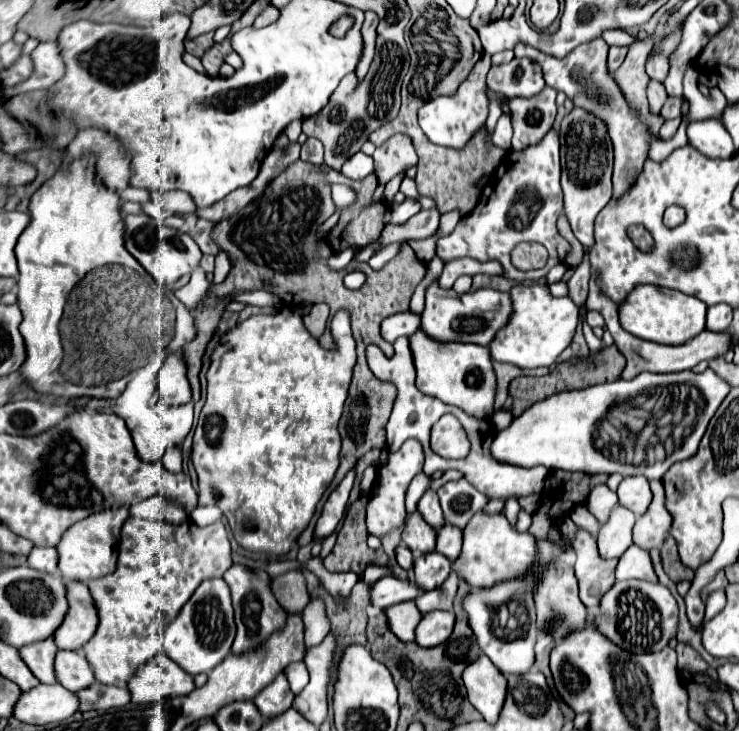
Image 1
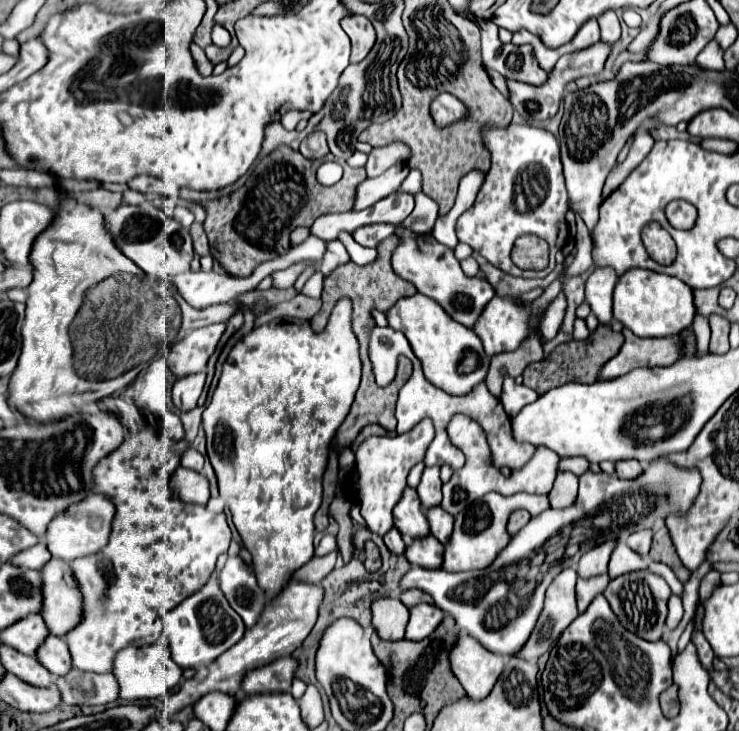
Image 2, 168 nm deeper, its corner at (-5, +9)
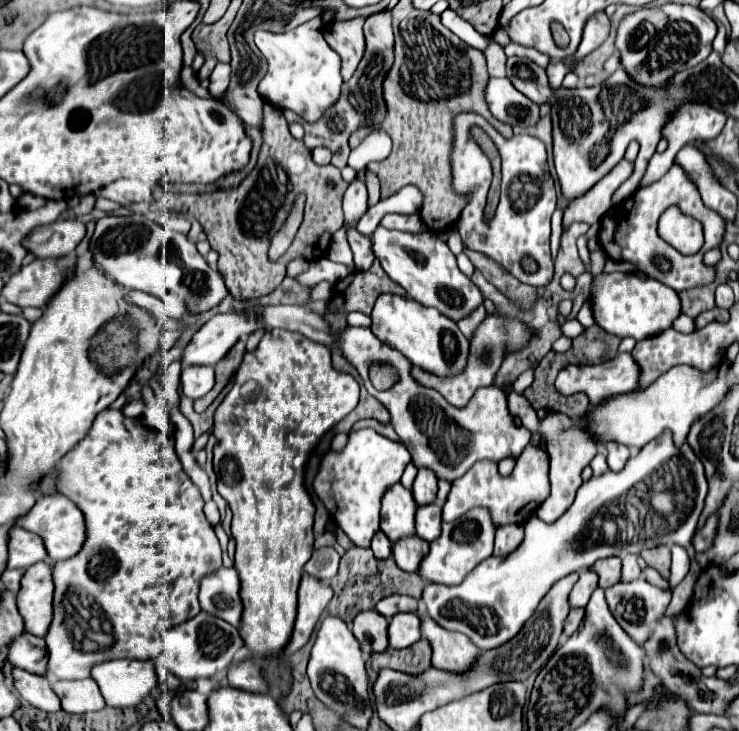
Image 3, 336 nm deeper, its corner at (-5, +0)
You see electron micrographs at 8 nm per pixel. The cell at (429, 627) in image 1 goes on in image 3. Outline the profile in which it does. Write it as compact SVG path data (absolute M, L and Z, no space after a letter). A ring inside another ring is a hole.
M415 613L393 615L389 619L387 639L389 639L389 647L393 647L393 649L405 649L405 647L413 645L417 639L421 639L417 615Z

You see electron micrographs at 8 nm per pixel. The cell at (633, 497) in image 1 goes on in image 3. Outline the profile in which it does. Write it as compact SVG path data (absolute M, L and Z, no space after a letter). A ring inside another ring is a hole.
M615 441L607 443L607 465L611 471L621 471L621 467L625 467L629 455L631 455L629 447L615 443Z

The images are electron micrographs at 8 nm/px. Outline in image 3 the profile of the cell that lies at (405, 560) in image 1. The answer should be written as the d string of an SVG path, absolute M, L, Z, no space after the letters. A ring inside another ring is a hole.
M377 531L377 535L373 535L371 549L377 559L387 559L391 555L391 541L387 539L387 535L383 531Z

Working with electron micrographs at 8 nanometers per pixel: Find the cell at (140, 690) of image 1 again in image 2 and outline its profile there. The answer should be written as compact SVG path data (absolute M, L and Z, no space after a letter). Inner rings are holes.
M155 642L151 646L141 646L141 648L129 646L129 648L121 650L121 654L117 654L117 658L115 658L113 674L121 688L119 698L129 700L129 702L143 700L143 698L159 698L159 696L167 694L171 688L175 688L179 684L179 680L183 678L183 670L173 662L171 650L163 642Z

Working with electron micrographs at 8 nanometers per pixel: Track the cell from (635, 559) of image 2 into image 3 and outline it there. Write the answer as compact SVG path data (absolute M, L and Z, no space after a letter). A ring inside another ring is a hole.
M619 557L599 559L597 563L593 563L591 571L595 571L599 575L599 587L607 589L607 587L619 583L619 577L621 577L621 559Z

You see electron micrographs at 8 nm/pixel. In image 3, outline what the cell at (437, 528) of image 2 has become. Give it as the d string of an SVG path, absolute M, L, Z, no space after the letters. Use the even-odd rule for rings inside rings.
M435 503L417 507L415 535L425 541L433 541L437 537L437 531L441 531L441 507Z

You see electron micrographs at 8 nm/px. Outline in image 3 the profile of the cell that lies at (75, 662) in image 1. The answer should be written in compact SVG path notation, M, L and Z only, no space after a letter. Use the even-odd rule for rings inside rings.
M29 633L15 637L7 647L7 659L13 667L45 675L45 639Z

